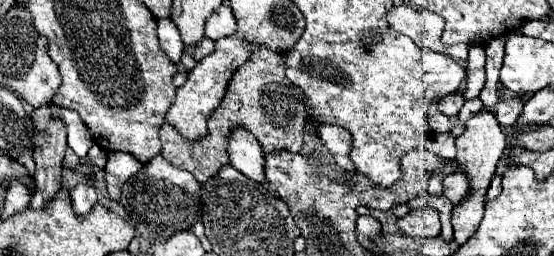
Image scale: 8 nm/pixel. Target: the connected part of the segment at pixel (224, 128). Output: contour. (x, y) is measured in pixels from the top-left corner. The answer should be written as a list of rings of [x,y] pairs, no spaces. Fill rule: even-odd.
[[[266,47],[254,49],[250,59],[232,75],[222,105],[212,113],[208,121],[208,135],[204,139],[198,141],[182,139],[182,135],[170,123],[164,123],[160,127],[162,157],[174,163],[176,167],[190,171],[198,183],[206,183],[210,177],[214,177],[220,171],[220,167],[228,163],[226,139],[234,127],[248,129],[258,139],[266,155],[282,149],[298,153],[302,149],[302,135],[308,111],[304,103],[304,91],[300,91],[294,83],[290,83],[284,71],[286,65],[280,53],[274,51],[270,53],[270,49]]]

